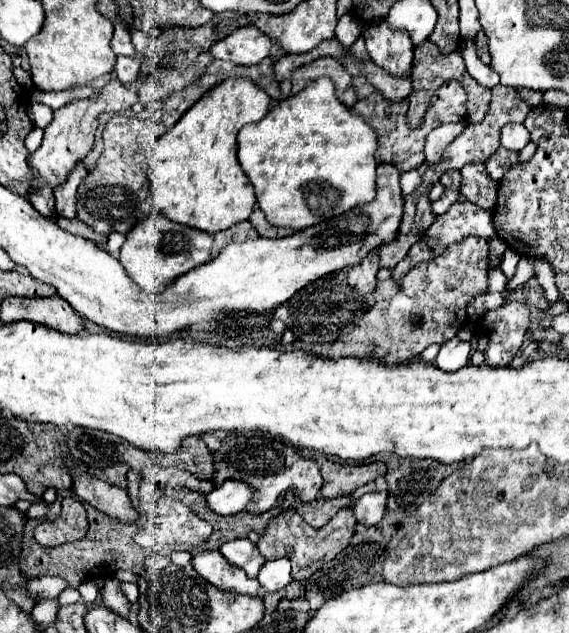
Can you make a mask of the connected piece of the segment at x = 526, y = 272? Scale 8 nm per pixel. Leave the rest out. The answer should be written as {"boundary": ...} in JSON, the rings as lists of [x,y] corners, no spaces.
{"boundary":[[[523,257],[523,259],[517,263],[517,271],[515,271],[513,278],[508,281],[505,301],[507,300],[507,295],[511,292],[511,289],[515,289],[515,287],[523,285],[523,283],[525,283],[525,281],[529,281],[531,277],[533,277],[533,259]]]}

